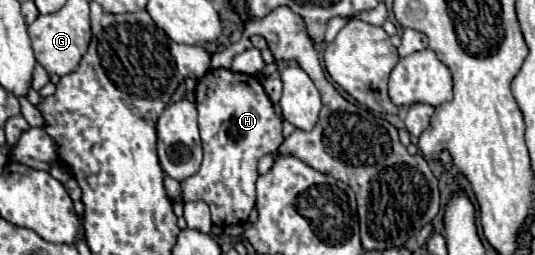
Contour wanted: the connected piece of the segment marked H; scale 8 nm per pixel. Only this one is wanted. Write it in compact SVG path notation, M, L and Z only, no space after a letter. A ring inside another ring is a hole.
M209 70L195 88L199 132L203 144L201 170L183 180L183 200L203 200L211 208L213 224L245 224L255 206L257 160L273 154L283 144L281 118L273 112L273 104L265 94L259 78L233 70Z

